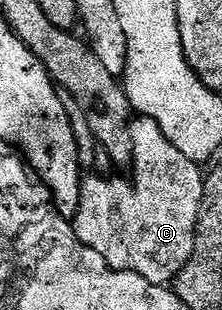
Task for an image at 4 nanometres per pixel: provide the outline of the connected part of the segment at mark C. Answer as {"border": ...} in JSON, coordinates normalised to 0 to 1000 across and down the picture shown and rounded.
{"border":[[[626,377],[599,397],[622,613],[568,574],[374,571],[360,658],[324,710],[356,784],[414,800],[523,871],[622,881],[685,919],[748,923],[847,852],[919,632],[919,548],[721,426],[721,400]]]}

